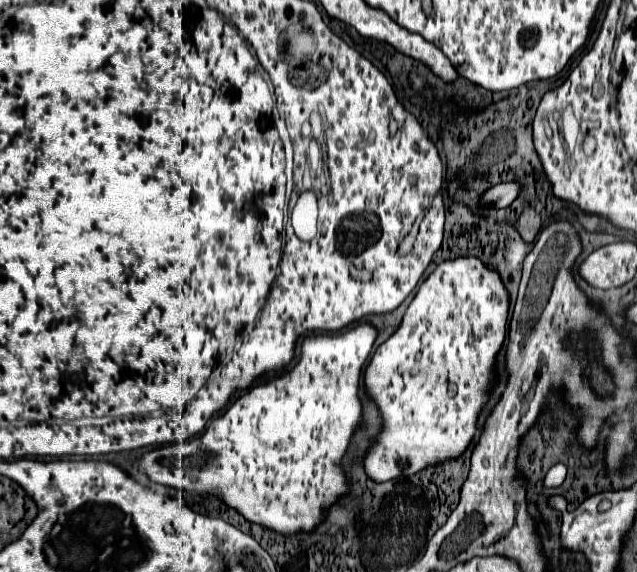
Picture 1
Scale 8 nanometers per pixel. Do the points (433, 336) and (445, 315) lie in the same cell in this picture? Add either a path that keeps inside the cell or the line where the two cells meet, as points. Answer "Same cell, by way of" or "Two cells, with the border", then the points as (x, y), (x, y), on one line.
Same cell, by way of (433, 328)

